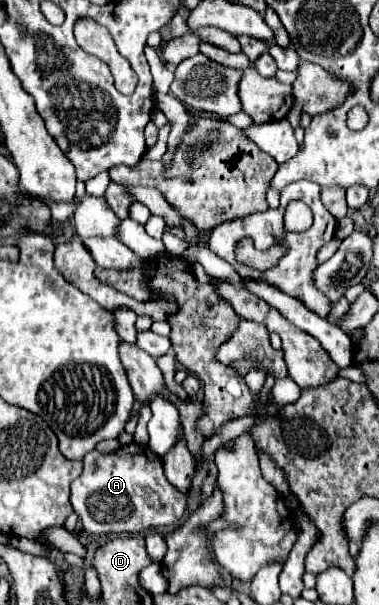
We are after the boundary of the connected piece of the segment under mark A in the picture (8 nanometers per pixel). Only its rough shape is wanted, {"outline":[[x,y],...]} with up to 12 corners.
{"outline":[[93,449],[71,483],[87,533],[141,533],[181,519],[187,495],[161,457]]}

